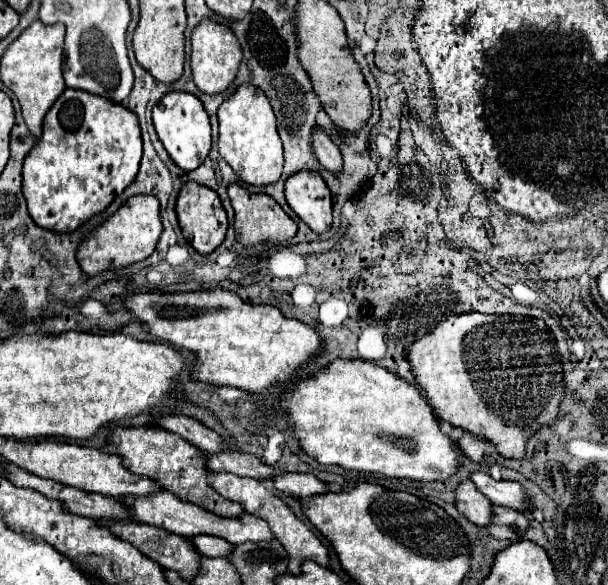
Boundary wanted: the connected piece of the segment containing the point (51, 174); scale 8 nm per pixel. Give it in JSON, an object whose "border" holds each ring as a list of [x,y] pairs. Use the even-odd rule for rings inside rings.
{"border":[[[66,88],[56,104],[46,112],[42,124],[42,136],[28,152],[22,168],[22,192],[28,202],[30,216],[42,228],[54,232],[72,232],[88,216],[102,212],[116,194],[120,194],[138,174],[138,164],[142,158],[142,134],[136,114],[122,104],[112,104],[102,96],[88,96],[88,92],[76,92]]]}

